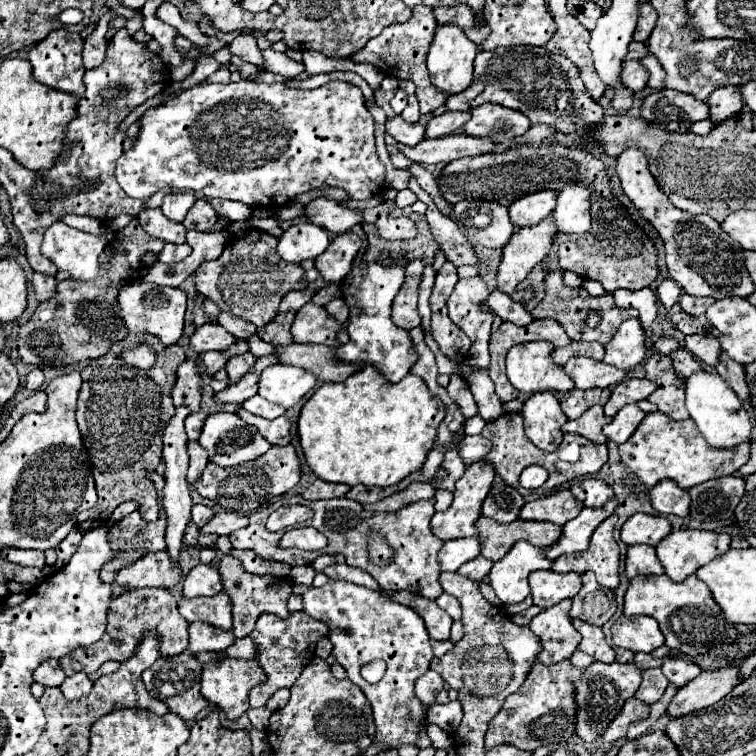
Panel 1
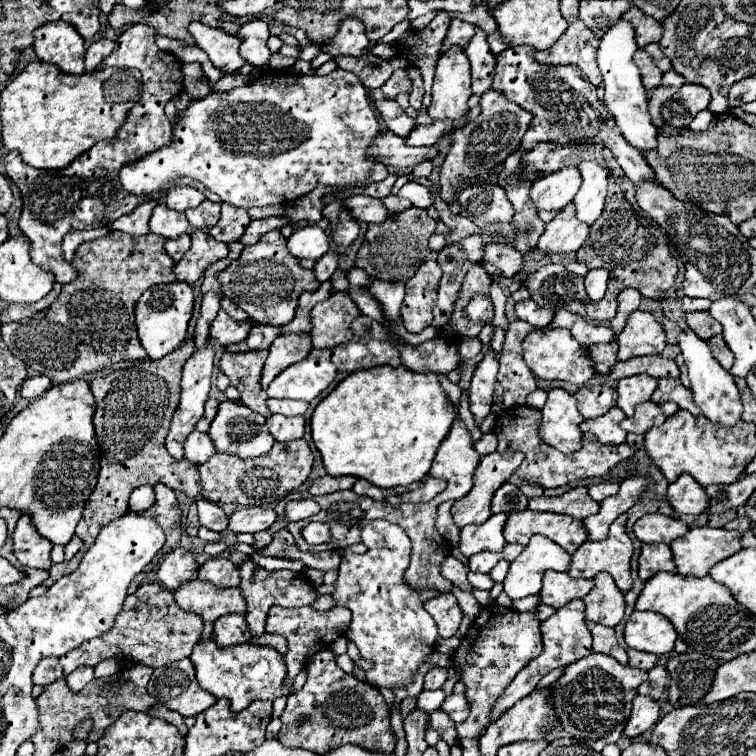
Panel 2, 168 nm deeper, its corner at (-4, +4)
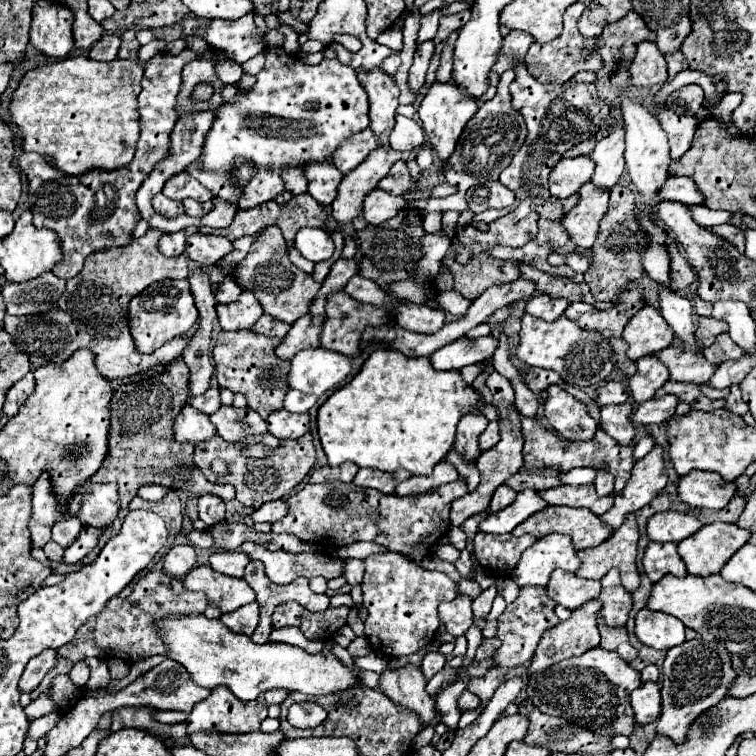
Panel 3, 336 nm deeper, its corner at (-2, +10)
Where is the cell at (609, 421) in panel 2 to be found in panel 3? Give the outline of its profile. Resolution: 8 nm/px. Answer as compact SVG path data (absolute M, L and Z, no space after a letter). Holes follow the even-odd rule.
M630 402L626 404L618 404L618 406L602 406L600 408L600 416L602 416L602 430L608 432L612 438L616 438L622 444L630 444L634 440L636 428L630 422L630 414L632 414L634 406Z

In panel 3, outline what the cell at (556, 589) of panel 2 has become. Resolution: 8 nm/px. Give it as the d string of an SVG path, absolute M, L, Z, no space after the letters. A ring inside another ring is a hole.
M554 570L548 582L548 596L568 610L576 610L588 600L596 600L600 594L598 580L584 580L566 570Z

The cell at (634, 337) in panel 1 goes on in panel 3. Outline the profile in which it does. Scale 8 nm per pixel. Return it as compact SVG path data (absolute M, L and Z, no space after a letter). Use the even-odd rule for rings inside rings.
M644 306L624 328L622 338L628 342L628 358L638 360L642 356L656 354L668 348L674 340L674 332L652 306Z

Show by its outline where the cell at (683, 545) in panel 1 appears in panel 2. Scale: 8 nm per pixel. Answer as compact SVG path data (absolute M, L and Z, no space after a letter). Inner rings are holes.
M708 526L690 528L688 534L670 542L674 564L680 574L702 578L716 562L736 554L742 548L740 538L742 534L736 530Z

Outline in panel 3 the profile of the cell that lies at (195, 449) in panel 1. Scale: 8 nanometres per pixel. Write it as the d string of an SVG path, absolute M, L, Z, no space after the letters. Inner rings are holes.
M190 404L182 408L174 422L174 436L178 442L204 442L216 434L214 424L210 422L208 414L194 410Z

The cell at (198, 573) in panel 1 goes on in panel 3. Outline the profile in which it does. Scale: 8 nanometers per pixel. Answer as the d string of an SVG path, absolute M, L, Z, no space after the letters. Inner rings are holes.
M214 552L214 554L210 554L208 562L220 574L242 578L244 568L248 566L250 558L244 552Z

